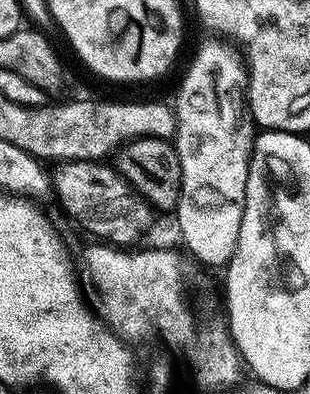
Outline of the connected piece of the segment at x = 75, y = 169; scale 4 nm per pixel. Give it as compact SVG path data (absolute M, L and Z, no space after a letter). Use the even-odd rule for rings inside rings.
M70 161L56 163L51 172L52 191L72 219L93 223L96 231L109 244L131 248L152 227L154 208L120 175L115 166L104 161Z

